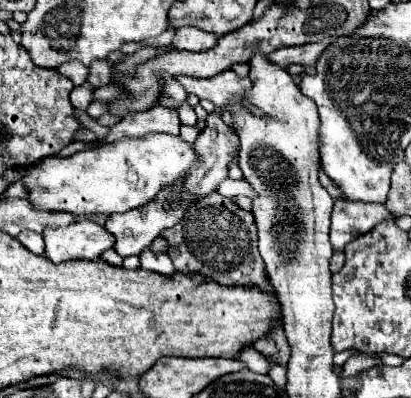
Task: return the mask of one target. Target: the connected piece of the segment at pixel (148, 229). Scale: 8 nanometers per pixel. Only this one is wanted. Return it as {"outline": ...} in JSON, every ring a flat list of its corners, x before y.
{"outline":[[176,180,176,184,168,186,168,188,162,188,154,200,150,200,148,204,144,204,144,208,136,208,132,212,124,212,124,214,110,214,104,228,116,238,116,244,114,244,114,250,122,256,132,256,132,254,140,254,144,248,148,248,152,244,154,238,158,238,162,234,162,230,166,228,172,228,174,224,178,224,186,210,196,204,198,200,202,200,204,196,190,196,190,194,184,194,182,192,182,182,184,180]]}

